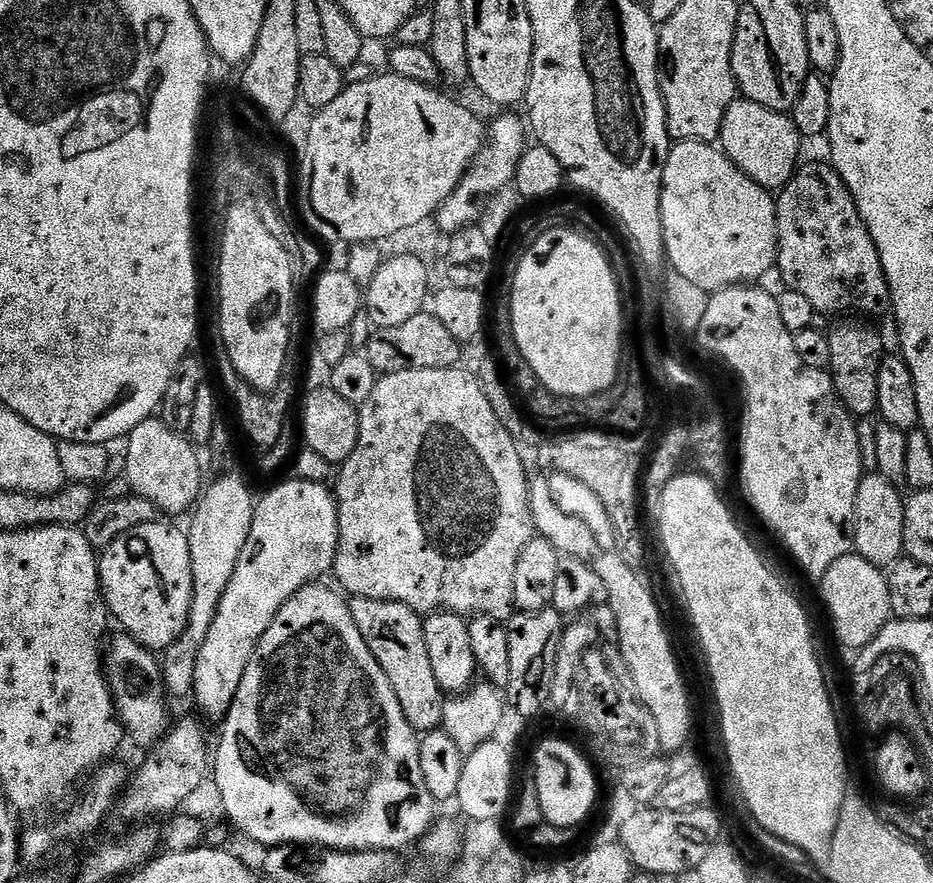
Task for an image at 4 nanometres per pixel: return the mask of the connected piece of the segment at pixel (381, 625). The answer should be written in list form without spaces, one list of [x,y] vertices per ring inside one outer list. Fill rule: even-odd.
[[[365,599],[363,604],[364,609],[361,610],[360,616],[364,619],[364,639],[372,649],[372,655],[391,678],[392,687],[401,700],[403,711],[408,713],[408,720],[417,730],[439,729],[446,693],[440,687],[436,667],[432,665],[432,658],[428,653],[428,633],[421,613],[395,600]]]

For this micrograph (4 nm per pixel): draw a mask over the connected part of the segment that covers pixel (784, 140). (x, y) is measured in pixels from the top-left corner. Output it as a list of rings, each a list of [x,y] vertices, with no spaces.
[[[747,98],[733,100],[720,127],[719,143],[748,176],[769,190],[783,189],[797,171],[802,133],[793,117],[779,108],[767,108]]]

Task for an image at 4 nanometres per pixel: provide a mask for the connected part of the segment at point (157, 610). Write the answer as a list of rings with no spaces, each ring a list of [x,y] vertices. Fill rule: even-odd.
[[[141,522],[132,529],[131,532],[115,537],[111,541],[112,544],[108,548],[108,553],[103,553],[102,556],[102,584],[106,589],[107,599],[110,601],[111,607],[120,615],[120,620],[125,624],[127,631],[131,633],[135,639],[143,642],[149,649],[152,650],[167,650],[175,643],[181,635],[187,630],[188,623],[192,619],[192,601],[195,598],[195,576],[192,573],[192,541],[189,533],[184,532],[180,528],[171,528],[168,524],[147,524]]]

